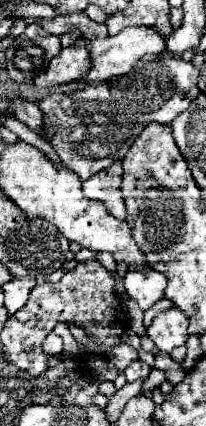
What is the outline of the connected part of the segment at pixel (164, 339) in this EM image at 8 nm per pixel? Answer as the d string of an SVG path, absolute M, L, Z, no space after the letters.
M171 307L155 315L153 323L147 327L147 335L157 345L159 351L171 353L171 349L185 345L189 337L187 325L189 325L189 317L181 309Z

